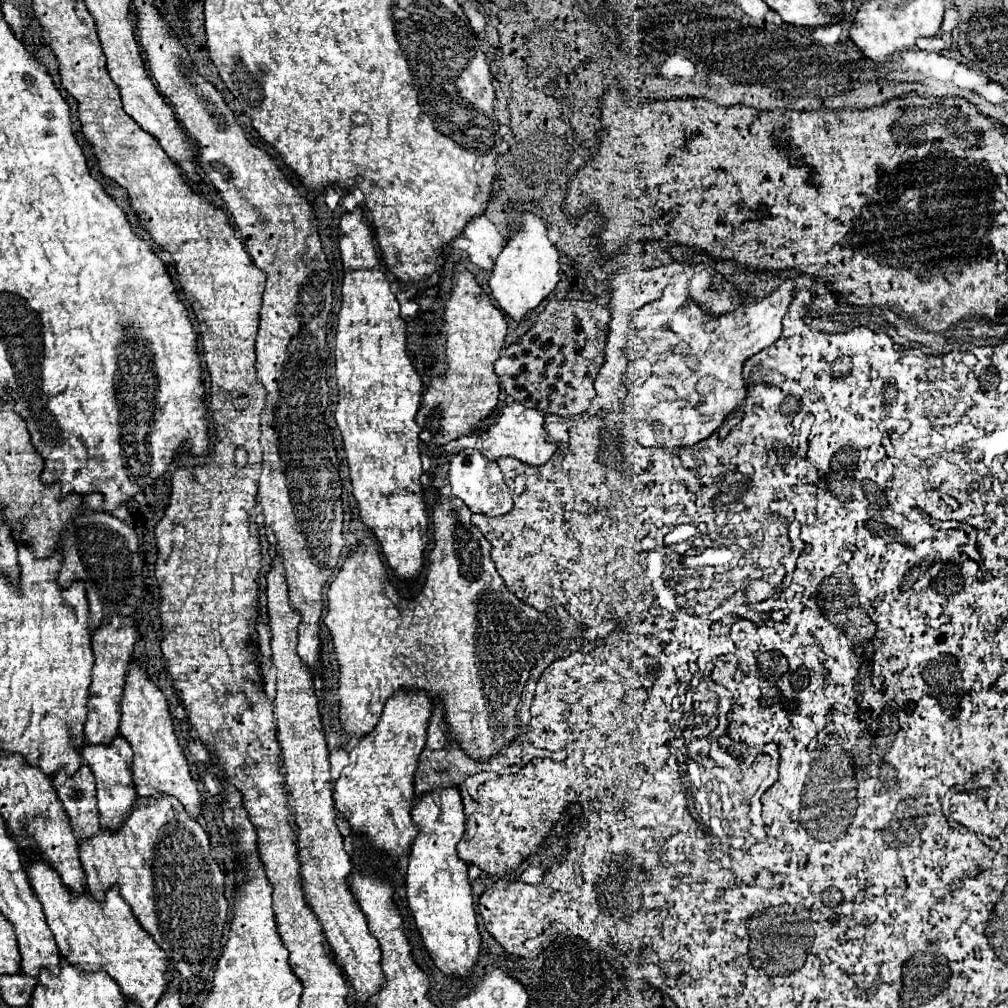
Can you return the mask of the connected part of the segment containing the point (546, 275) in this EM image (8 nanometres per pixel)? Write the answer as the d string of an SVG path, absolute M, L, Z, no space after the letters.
M531 212L523 214L521 220L521 230L513 232L503 252L497 256L489 280L493 298L515 322L523 322L525 316L535 310L559 282L559 252L547 238L545 222Z

